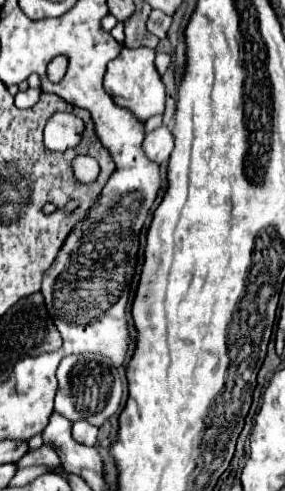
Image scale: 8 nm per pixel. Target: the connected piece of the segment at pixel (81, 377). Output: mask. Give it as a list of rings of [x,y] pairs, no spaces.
[[[67,356],[61,360],[57,368],[57,396],[55,396],[55,412],[65,416],[71,422],[85,420],[93,426],[103,426],[113,414],[123,408],[125,394],[125,378],[117,366],[101,356]]]

